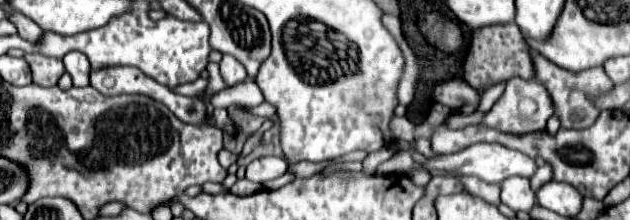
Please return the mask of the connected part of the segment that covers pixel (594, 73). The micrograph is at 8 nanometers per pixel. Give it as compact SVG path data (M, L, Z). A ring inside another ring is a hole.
M540 53L536 55L536 81L548 89L552 103L554 103L554 113L560 119L560 127L566 127L566 129L590 127L596 121L600 111L588 101L588 97L592 93L596 93L596 89L608 89L608 85L612 85L610 77L604 73L604 69L590 69L588 73L568 73L566 69L552 65Z

